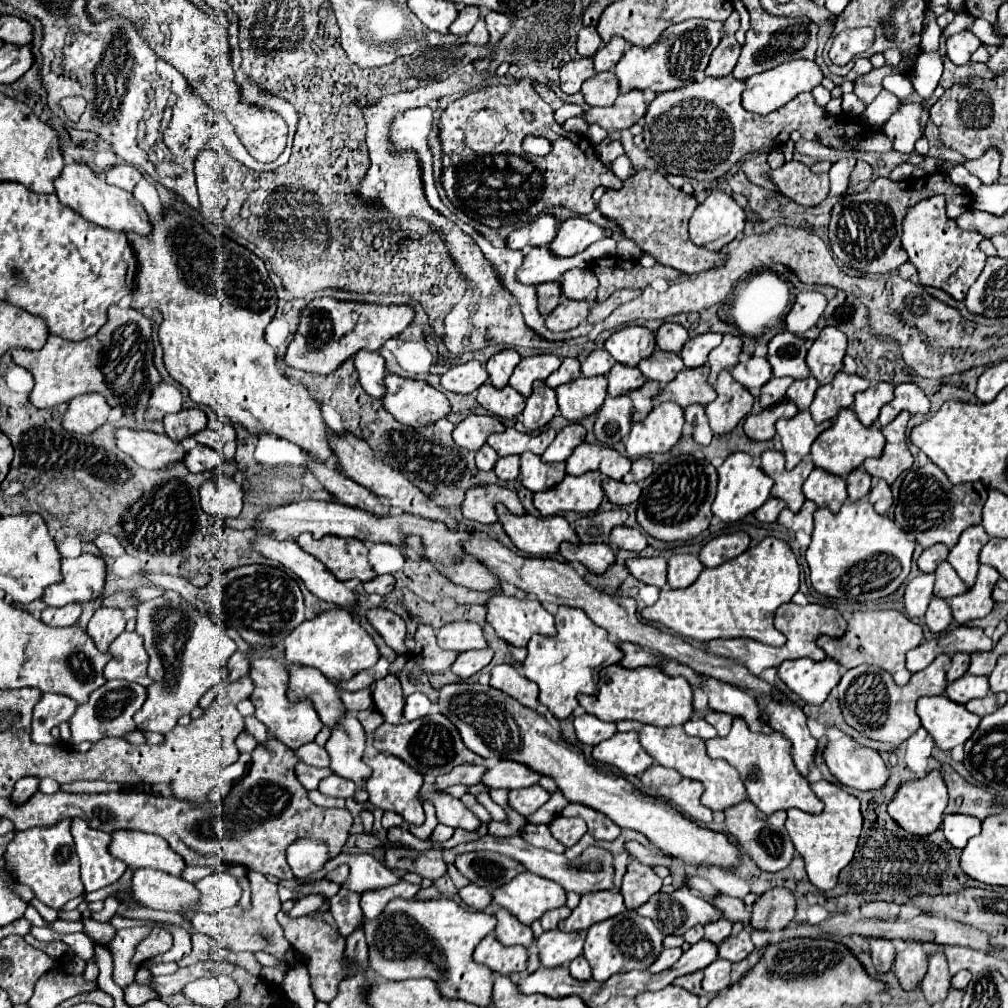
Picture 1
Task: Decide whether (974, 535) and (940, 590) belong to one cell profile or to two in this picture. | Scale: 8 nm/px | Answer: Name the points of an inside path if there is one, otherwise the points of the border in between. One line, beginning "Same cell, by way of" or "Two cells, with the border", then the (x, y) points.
Two cells, with the border (947, 559), (951, 563), (951, 566), (955, 568), (957, 574), (963, 579), (963, 582), (965, 582), (965, 584), (968, 587)

